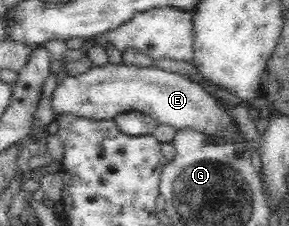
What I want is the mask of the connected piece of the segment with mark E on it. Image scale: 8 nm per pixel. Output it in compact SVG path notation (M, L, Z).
M107 63L95 66L78 76L60 75L51 95L51 110L55 117L70 114L77 118L95 121L111 120L127 111L141 111L153 117L158 124L168 124L178 130L194 130L216 142L242 142L247 149L258 153L259 142L251 148L247 134L241 132L233 116L229 114L229 104L213 96L197 82L183 74L151 66L135 66Z

